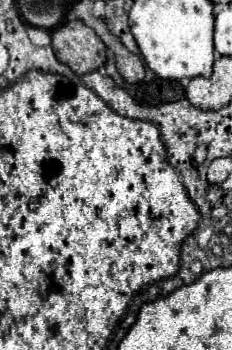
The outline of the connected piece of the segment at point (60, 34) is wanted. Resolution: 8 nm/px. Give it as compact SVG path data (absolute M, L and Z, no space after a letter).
M70 19L52 33L52 47L56 57L78 75L96 71L106 63L106 45L80 19Z

